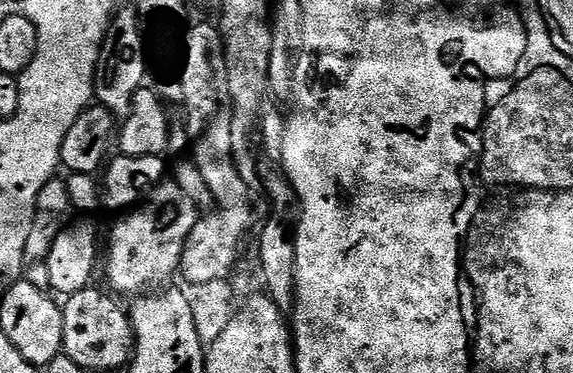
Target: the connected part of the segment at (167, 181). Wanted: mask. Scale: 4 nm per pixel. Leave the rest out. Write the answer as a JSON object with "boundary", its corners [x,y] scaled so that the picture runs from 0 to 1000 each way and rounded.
{"boundary":[[[208,413],[194,424],[183,450],[183,531],[195,552],[213,563],[213,579],[201,592],[199,611],[192,619],[192,759],[208,794],[246,796],[271,775],[288,772],[295,761],[290,756],[304,735],[312,735],[319,713],[323,651],[349,590],[347,555],[314,507],[314,496],[293,456],[293,442],[290,453],[290,432],[283,421],[223,421]]]}

